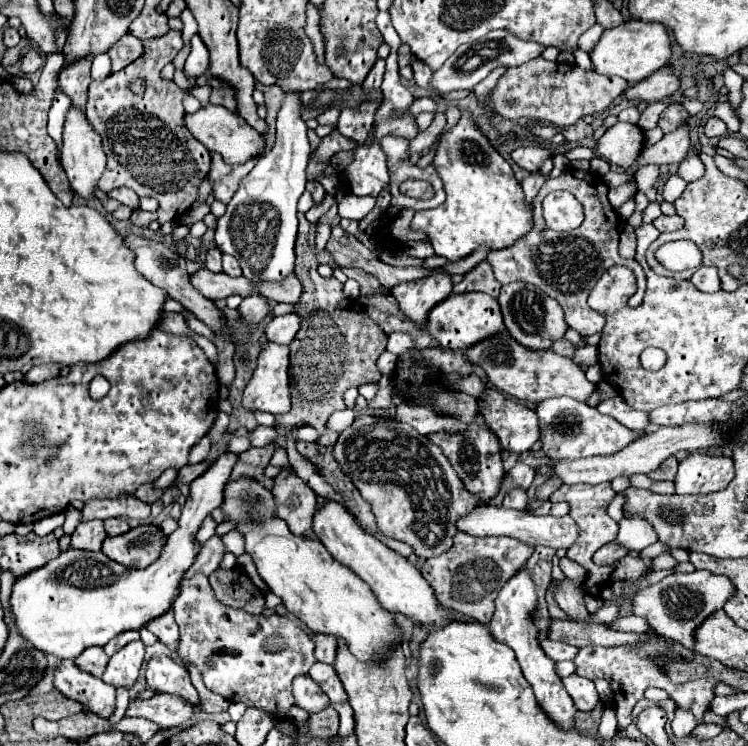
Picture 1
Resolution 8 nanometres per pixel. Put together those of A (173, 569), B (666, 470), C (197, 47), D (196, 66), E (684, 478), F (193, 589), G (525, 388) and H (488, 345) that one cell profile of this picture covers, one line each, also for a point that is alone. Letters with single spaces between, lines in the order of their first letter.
A
B
C D
E
F
G H

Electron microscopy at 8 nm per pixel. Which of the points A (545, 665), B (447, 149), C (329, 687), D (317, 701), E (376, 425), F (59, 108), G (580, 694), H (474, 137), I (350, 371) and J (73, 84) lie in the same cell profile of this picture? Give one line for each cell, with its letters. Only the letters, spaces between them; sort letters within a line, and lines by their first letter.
A
B H
C
D
E
F
G
I
J

